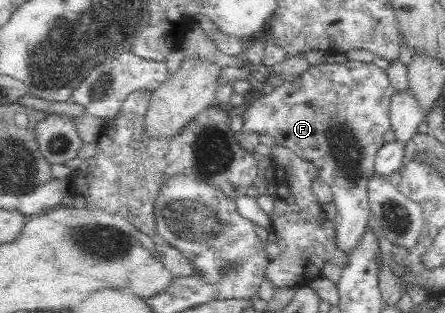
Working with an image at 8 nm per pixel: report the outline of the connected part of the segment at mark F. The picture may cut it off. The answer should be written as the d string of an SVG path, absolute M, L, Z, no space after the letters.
M345 60L334 64L310 65L307 70L295 75L291 82L285 81L274 91L262 92L259 99L245 104L241 116L241 130L256 135L269 134L276 144L289 147L297 156L310 162L318 171L319 182L331 188L336 208L334 223L338 232L338 244L347 251L367 226L369 207L367 207L369 180L375 176L374 160L377 151L384 144L383 134L390 129L390 104L393 89L385 69L373 62Z

